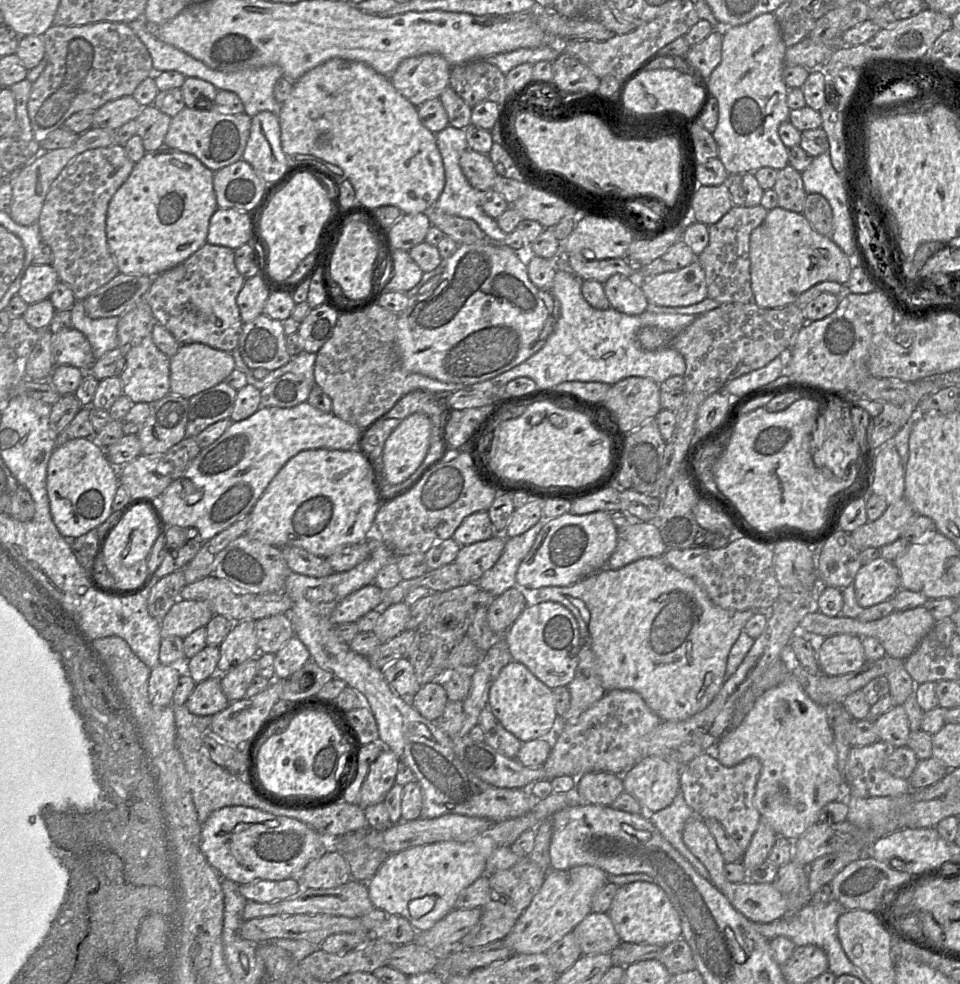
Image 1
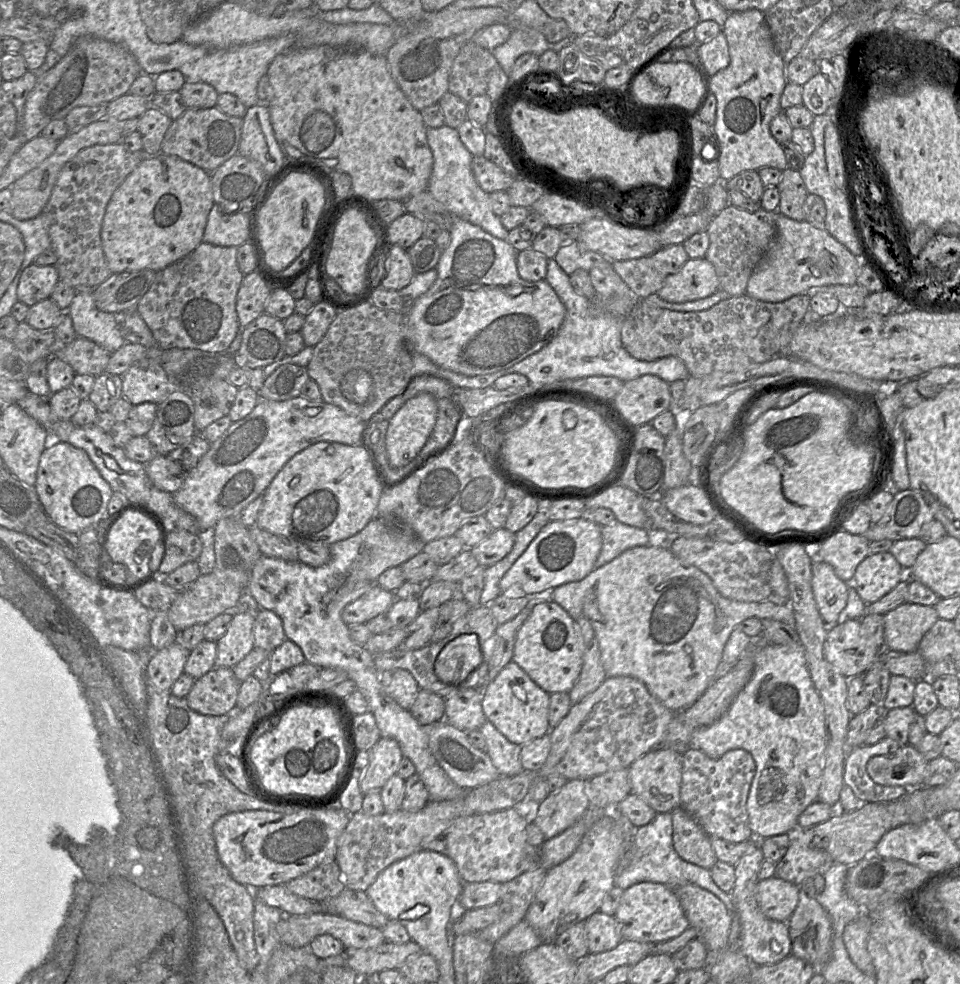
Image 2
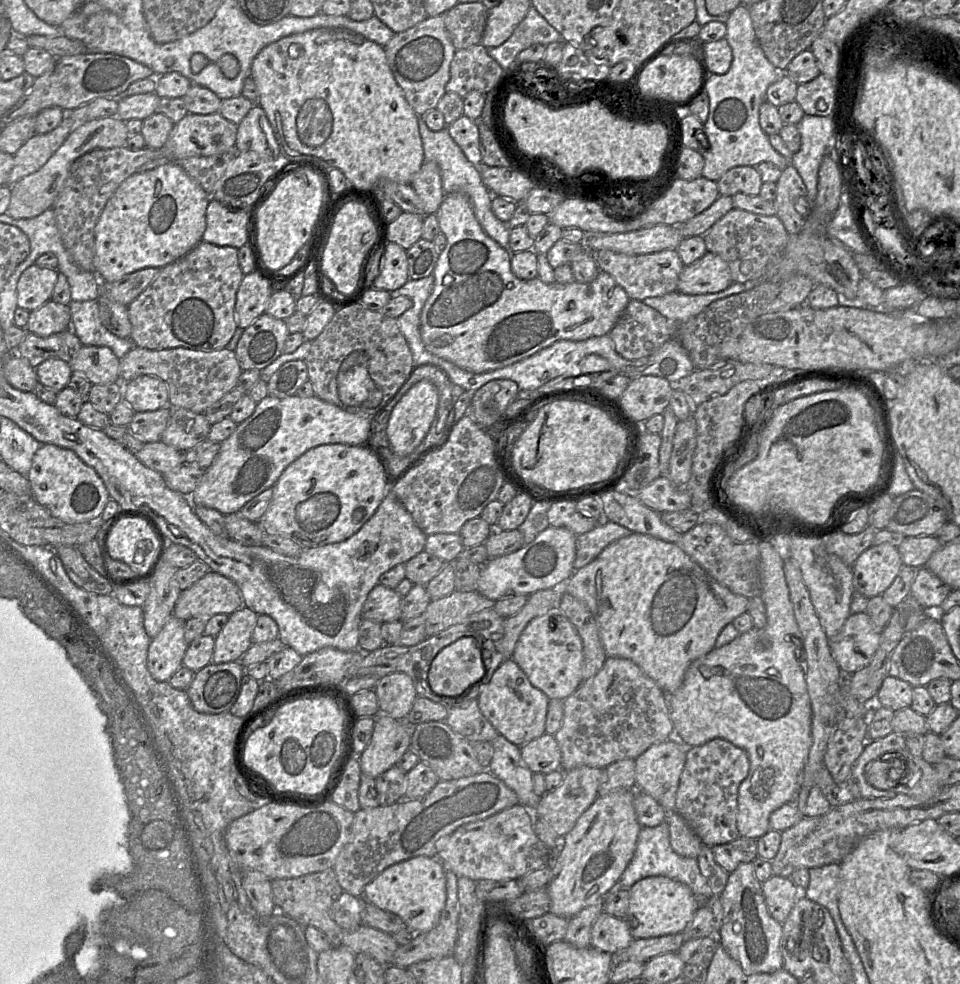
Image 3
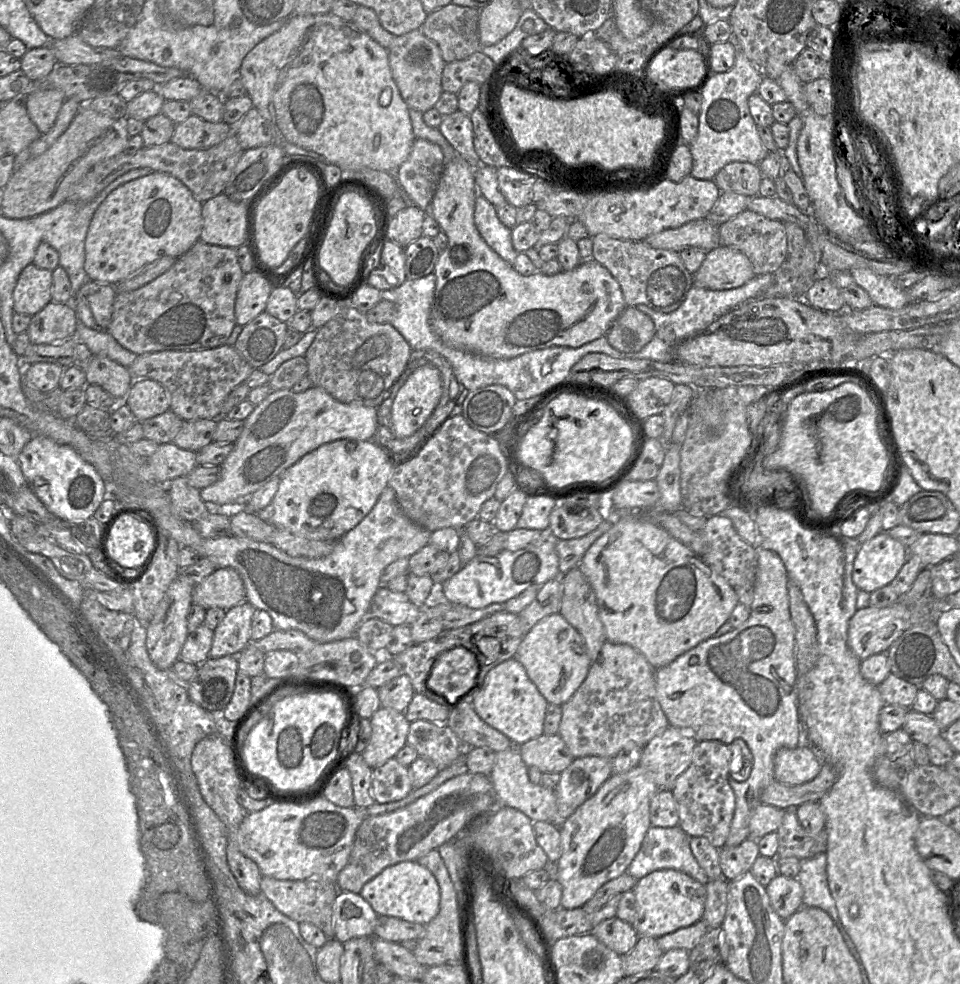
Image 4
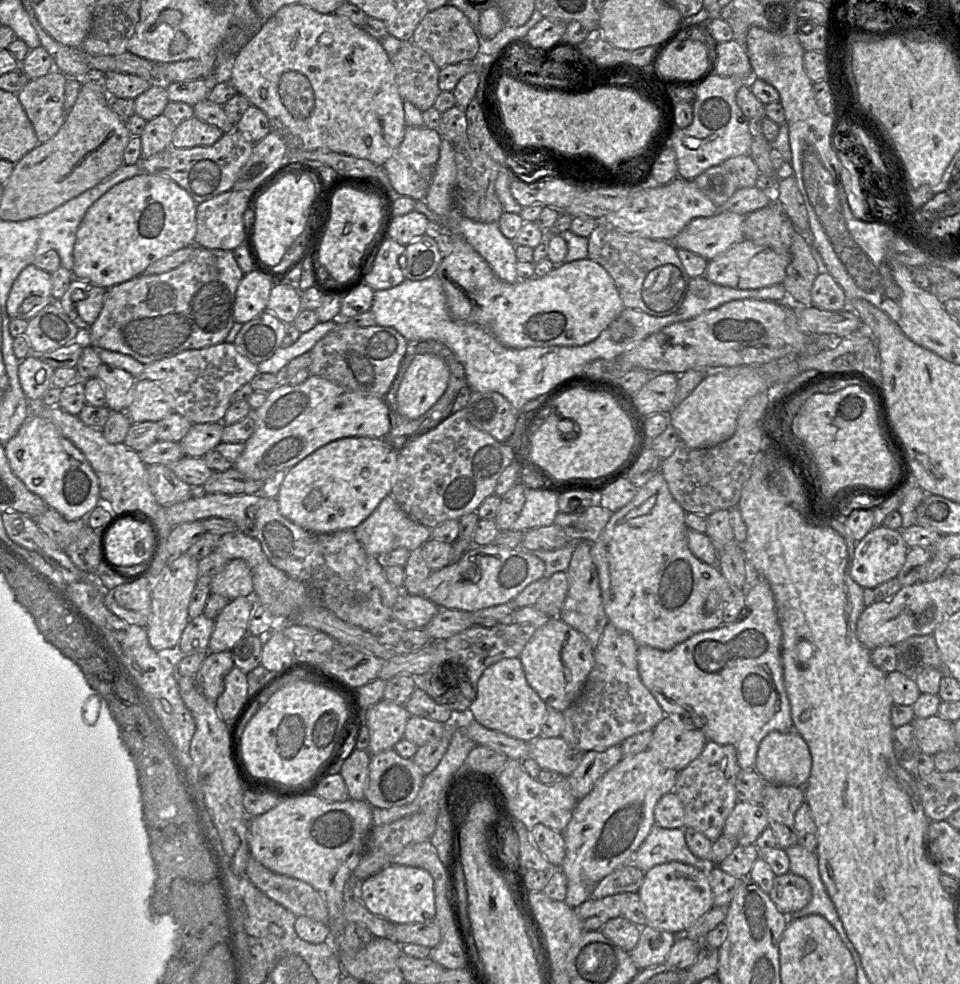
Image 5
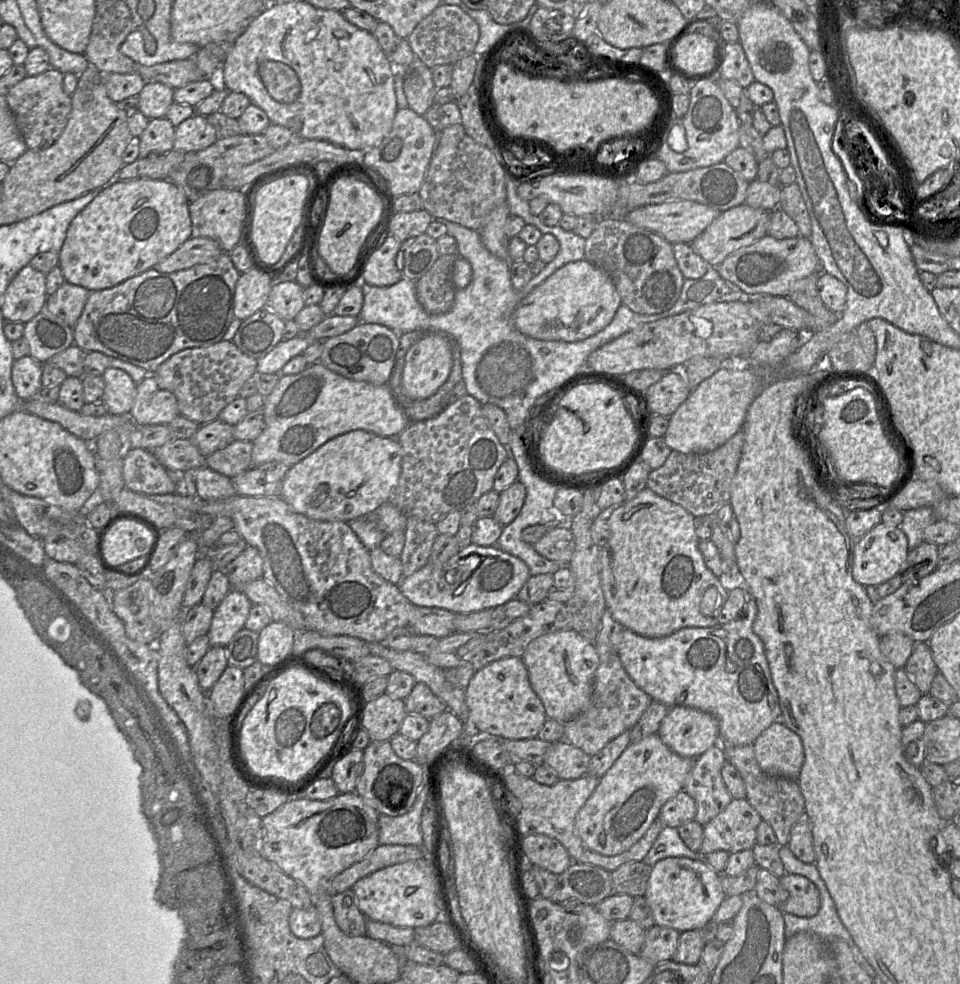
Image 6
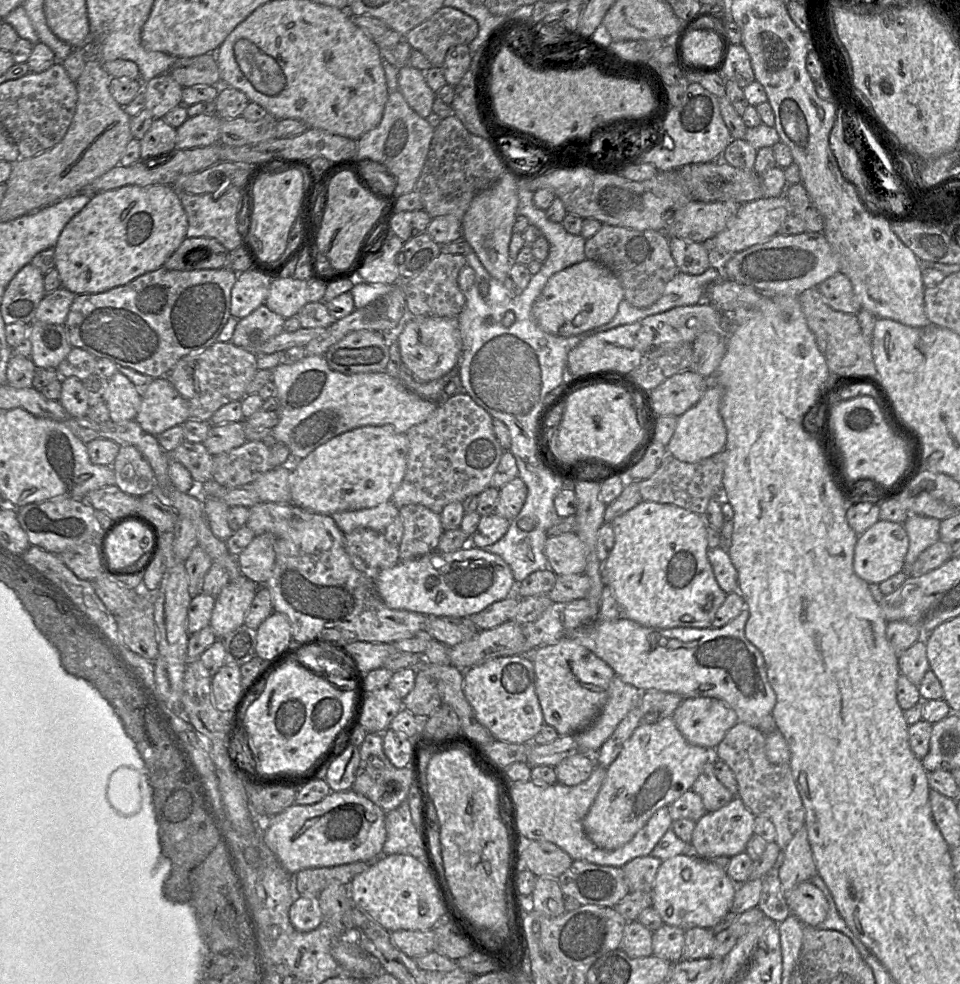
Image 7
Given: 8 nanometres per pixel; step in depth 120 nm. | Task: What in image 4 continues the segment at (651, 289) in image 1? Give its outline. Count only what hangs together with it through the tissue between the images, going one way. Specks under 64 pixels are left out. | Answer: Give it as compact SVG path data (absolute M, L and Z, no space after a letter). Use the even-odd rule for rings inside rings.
M720 245L706 254L693 274L693 283L709 290L729 290L741 287L754 277L752 264L744 253Z

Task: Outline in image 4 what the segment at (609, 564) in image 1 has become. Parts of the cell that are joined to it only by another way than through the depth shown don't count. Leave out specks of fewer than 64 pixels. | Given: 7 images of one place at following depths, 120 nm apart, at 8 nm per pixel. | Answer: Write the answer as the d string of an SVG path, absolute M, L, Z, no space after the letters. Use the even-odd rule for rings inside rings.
M614 518L605 519L599 526L587 535L574 539L558 539L555 541L555 549L559 559L560 575L578 567L589 547L613 525Z

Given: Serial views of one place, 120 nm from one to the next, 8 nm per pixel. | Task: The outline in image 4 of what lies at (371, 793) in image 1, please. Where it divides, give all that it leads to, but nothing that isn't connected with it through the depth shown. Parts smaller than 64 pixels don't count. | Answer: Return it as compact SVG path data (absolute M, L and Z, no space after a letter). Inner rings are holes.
M380 707L370 718L371 736L362 758L371 768L384 765L407 744L410 723L403 712Z

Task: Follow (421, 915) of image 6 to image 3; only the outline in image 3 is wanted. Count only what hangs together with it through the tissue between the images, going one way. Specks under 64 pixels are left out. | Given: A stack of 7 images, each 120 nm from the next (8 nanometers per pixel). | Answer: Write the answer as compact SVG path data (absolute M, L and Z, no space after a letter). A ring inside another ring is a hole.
M417 856L393 864L367 884L363 898L374 906L398 915L407 929L416 933L432 930L439 921L446 903L446 875L435 857Z

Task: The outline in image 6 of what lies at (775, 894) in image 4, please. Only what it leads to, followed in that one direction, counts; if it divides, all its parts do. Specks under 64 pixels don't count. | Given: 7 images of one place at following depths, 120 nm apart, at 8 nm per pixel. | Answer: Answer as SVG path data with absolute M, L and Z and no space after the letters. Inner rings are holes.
M785 874L780 878L780 906L783 913L798 917L813 917L821 906L820 893L815 884L798 874Z

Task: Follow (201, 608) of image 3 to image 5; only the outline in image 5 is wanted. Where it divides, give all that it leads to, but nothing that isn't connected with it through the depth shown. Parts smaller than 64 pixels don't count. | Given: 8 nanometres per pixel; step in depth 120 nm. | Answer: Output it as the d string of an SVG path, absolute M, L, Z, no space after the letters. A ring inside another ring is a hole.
M240 558L229 560L210 579L210 592L219 594L228 600L237 597L252 597L252 573L246 561Z

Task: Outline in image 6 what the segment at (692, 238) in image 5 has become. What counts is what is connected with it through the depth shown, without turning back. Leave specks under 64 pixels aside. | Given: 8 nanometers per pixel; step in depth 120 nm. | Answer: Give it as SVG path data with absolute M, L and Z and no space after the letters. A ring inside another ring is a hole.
M746 204L723 211L690 243L690 246L711 266L718 266L730 254L755 243L767 235L769 212L771 211L753 208Z

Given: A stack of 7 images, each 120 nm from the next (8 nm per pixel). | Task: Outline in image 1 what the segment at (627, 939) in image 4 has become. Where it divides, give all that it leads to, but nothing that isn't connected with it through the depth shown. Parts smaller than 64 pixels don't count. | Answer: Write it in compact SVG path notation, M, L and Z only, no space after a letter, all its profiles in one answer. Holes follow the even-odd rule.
M591 912L572 932L583 955L610 953L622 942L608 913Z

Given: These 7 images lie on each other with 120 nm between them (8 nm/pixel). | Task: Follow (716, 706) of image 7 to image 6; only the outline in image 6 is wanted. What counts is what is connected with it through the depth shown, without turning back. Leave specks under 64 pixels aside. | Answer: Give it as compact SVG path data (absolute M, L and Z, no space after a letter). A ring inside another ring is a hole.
M686 706L670 708L657 734L671 751L690 759L719 744L717 720L709 713Z

